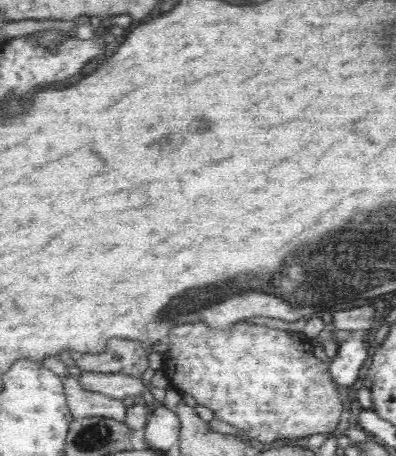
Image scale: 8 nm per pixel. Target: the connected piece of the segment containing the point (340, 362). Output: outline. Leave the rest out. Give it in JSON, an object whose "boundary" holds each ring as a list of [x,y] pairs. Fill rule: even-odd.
{"boundary":[[[354,336],[338,343],[337,354],[329,363],[329,373],[338,385],[350,388],[358,381],[358,372],[368,360],[367,344]]]}

